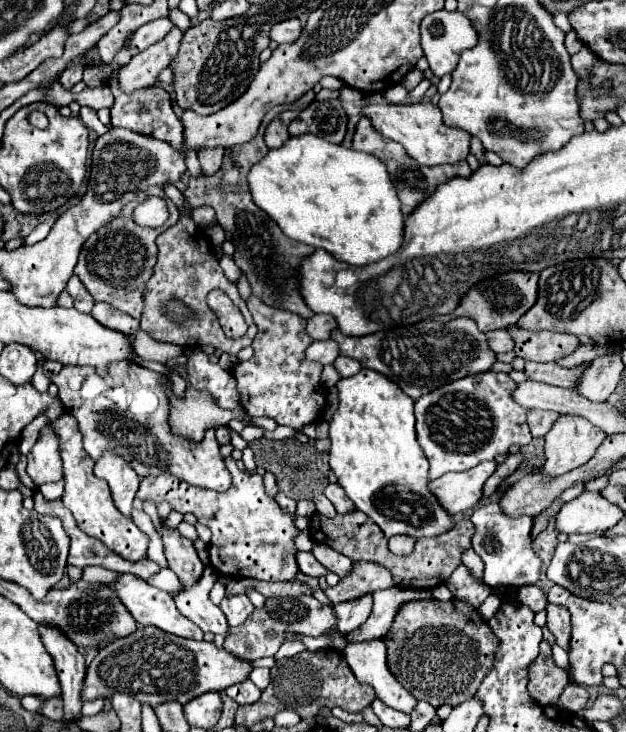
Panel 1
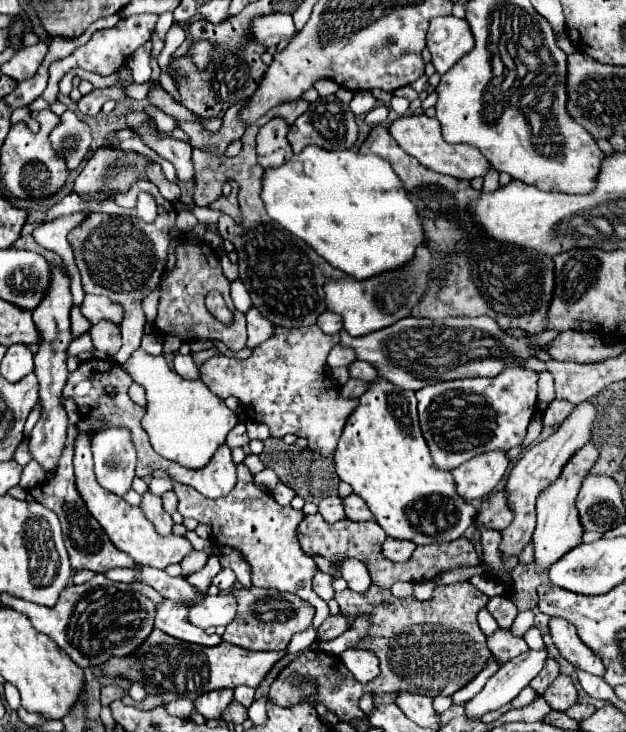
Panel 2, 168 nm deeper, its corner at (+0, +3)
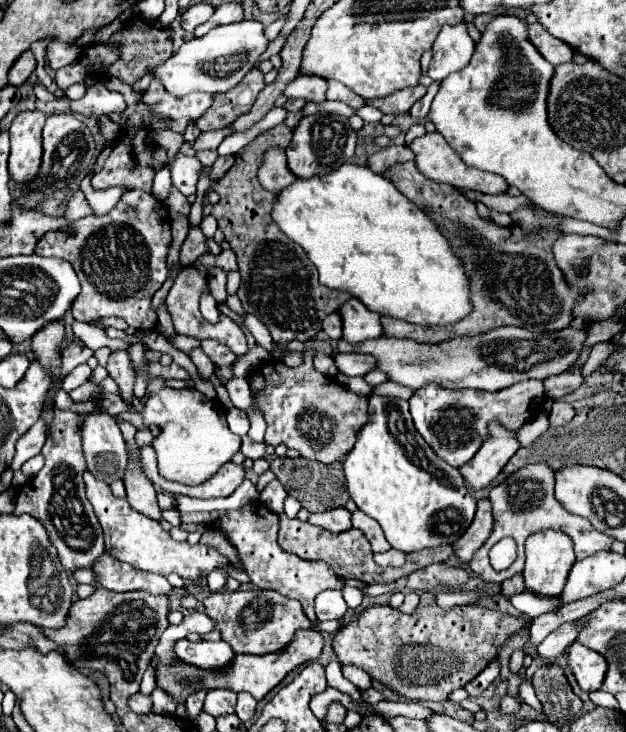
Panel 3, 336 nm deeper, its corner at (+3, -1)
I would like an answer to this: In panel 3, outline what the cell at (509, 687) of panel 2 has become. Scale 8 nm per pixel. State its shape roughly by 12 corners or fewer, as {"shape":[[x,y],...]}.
{"shape":[[566,622],[542,640],[538,658],[552,660],[576,640],[576,624]]}

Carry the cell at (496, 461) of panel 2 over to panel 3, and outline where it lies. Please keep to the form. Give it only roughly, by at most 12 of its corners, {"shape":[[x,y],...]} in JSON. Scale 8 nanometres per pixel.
{"shape":[[490,424],[490,440],[460,468],[472,490],[486,488],[520,448]]}

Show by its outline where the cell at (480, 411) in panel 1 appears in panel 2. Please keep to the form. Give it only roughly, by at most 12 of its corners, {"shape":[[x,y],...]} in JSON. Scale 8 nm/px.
{"shape":[[535,370],[417,390],[435,466],[519,446]]}

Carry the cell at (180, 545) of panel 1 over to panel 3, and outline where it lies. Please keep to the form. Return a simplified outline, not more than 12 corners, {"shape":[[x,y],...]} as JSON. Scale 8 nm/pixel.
{"shape":[[128,460],[124,476],[130,506],[160,522],[156,490]]}

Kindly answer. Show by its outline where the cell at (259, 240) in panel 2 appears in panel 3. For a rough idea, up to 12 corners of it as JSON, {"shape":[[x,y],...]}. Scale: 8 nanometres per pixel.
{"shape":[[286,124],[236,154],[212,206],[238,256],[242,306],[278,348],[306,342],[350,298],[270,220],[262,152]]}

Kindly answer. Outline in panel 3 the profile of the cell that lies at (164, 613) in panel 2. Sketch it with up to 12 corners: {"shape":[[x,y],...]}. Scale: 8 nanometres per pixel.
{"shape":[[178,640],[174,654],[200,668],[222,668],[230,644]]}

